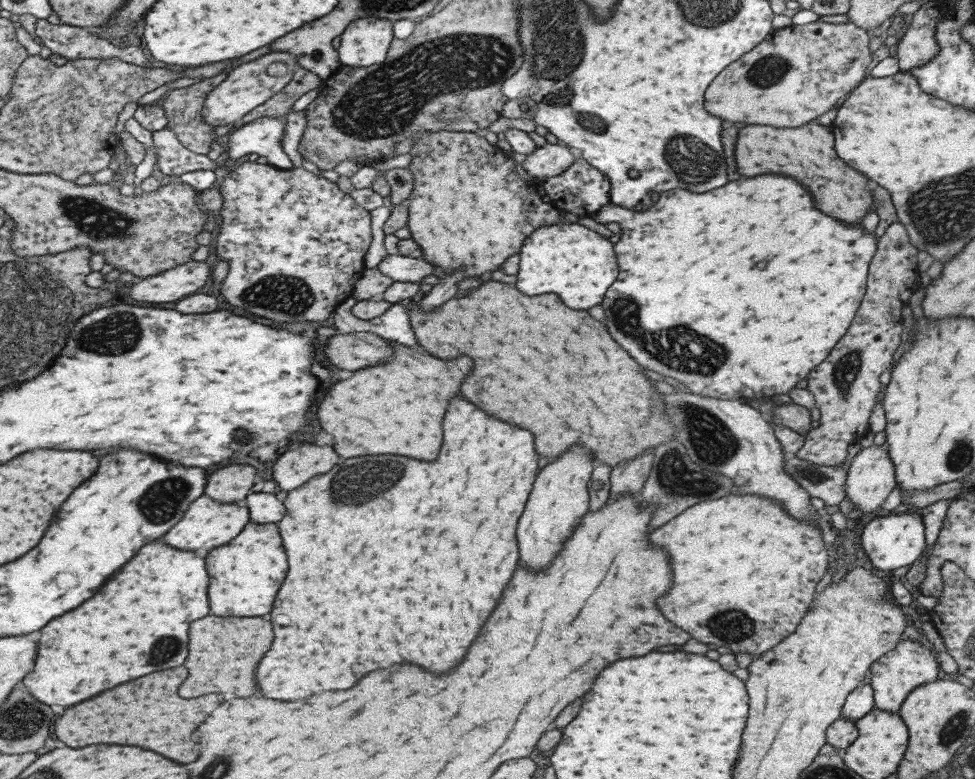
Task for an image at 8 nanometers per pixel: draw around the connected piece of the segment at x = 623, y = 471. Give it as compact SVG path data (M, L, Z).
M647 450L641 456L637 456L635 460L617 464L609 476L609 482L611 482L609 498L621 496L621 492L631 492L633 496L637 496L637 492L641 490L643 482L647 480L647 474L651 470L651 458L653 458L653 450Z

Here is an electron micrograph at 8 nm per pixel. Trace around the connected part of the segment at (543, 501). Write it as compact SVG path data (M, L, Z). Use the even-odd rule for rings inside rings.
M571 446L563 456L557 456L553 462L543 466L537 472L533 488L529 492L529 500L525 510L517 522L517 544L521 562L529 568L543 568L553 556L559 552L561 542L571 536L577 524L587 510L587 480L595 468L595 460L591 452L579 446Z

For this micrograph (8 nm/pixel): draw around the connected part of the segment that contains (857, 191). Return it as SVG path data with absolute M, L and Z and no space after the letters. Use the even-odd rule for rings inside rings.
M803 124L799 128L771 128L771 126L745 126L737 132L735 148L733 148L737 172L743 176L757 176L757 174L785 174L793 176L797 182L807 186L807 190L813 194L815 208L819 208L823 214L833 216L837 220L859 224L865 212L871 208L871 194L867 190L867 178L847 164L843 164L833 150L833 134L821 126L821 124Z

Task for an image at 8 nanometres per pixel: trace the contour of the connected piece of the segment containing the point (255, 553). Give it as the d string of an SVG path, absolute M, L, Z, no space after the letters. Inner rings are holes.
M265 492L253 493L246 500L253 524L247 525L235 544L215 548L207 556L207 568L211 568L211 606L217 616L265 616L285 578L287 562L275 526L285 516L283 503Z

